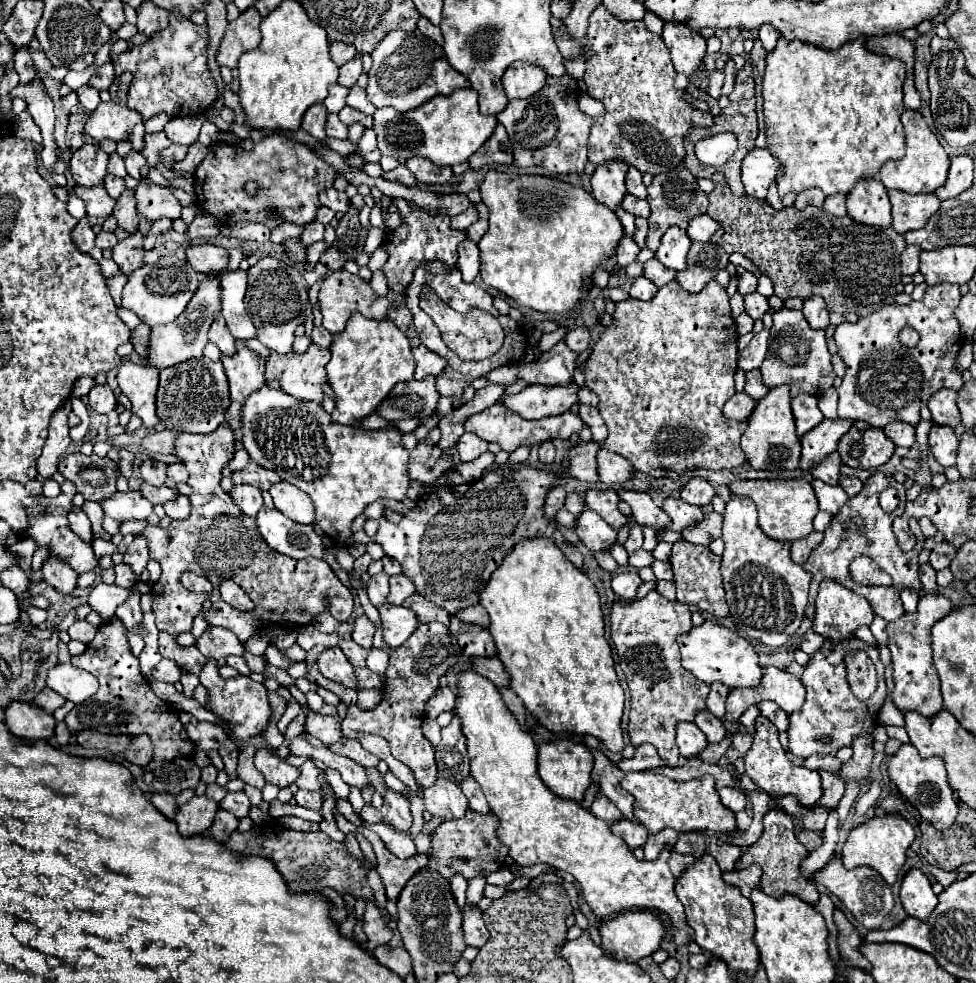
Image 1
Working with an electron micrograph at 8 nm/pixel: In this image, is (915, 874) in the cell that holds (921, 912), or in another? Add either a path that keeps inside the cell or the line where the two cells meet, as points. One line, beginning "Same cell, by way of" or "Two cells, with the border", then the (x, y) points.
Same cell, by way of (918, 893)

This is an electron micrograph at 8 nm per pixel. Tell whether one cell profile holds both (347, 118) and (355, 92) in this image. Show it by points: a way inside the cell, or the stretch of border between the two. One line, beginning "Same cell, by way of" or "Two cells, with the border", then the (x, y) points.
Two cells, with the border (347, 104), (350, 107), (353, 107), (354, 109), (358, 109), (358, 111), (364, 112), (366, 115), (373, 116)

